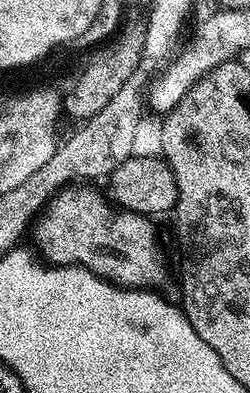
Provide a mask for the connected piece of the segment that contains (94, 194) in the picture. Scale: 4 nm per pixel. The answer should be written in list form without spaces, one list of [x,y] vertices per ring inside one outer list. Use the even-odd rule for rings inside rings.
[[[95,186],[62,188],[36,217],[31,235],[40,259],[49,266],[86,268],[118,288],[156,289],[156,284],[165,280],[165,256],[157,241],[156,223],[148,216],[127,211],[111,202],[104,191],[91,187]]]

